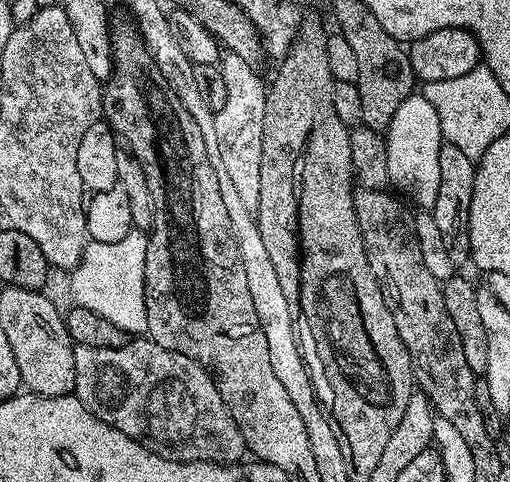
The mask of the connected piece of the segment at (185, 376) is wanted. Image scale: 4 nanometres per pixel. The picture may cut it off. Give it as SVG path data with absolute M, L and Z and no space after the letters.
M145 336L126 340L119 348L74 345L75 396L96 418L111 424L123 436L131 436L143 448L176 462L220 462L237 464L246 457L245 441L219 396L213 377L199 363L155 344Z

